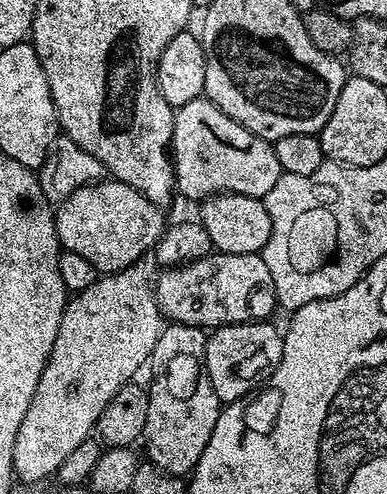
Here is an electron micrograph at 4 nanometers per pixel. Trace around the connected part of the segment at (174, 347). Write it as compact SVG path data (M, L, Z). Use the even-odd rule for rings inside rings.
M174 322L162 329L153 349L151 359L153 379L147 382L149 399L147 400L147 424L143 435L144 457L168 474L185 476L193 471L199 456L203 456L203 448L207 448L207 440L211 440L211 432L215 432L215 420L219 420L223 409L223 403L219 400L219 396L215 396L215 388L211 388L211 380L205 371L203 359L206 337L206 331L200 326Z

